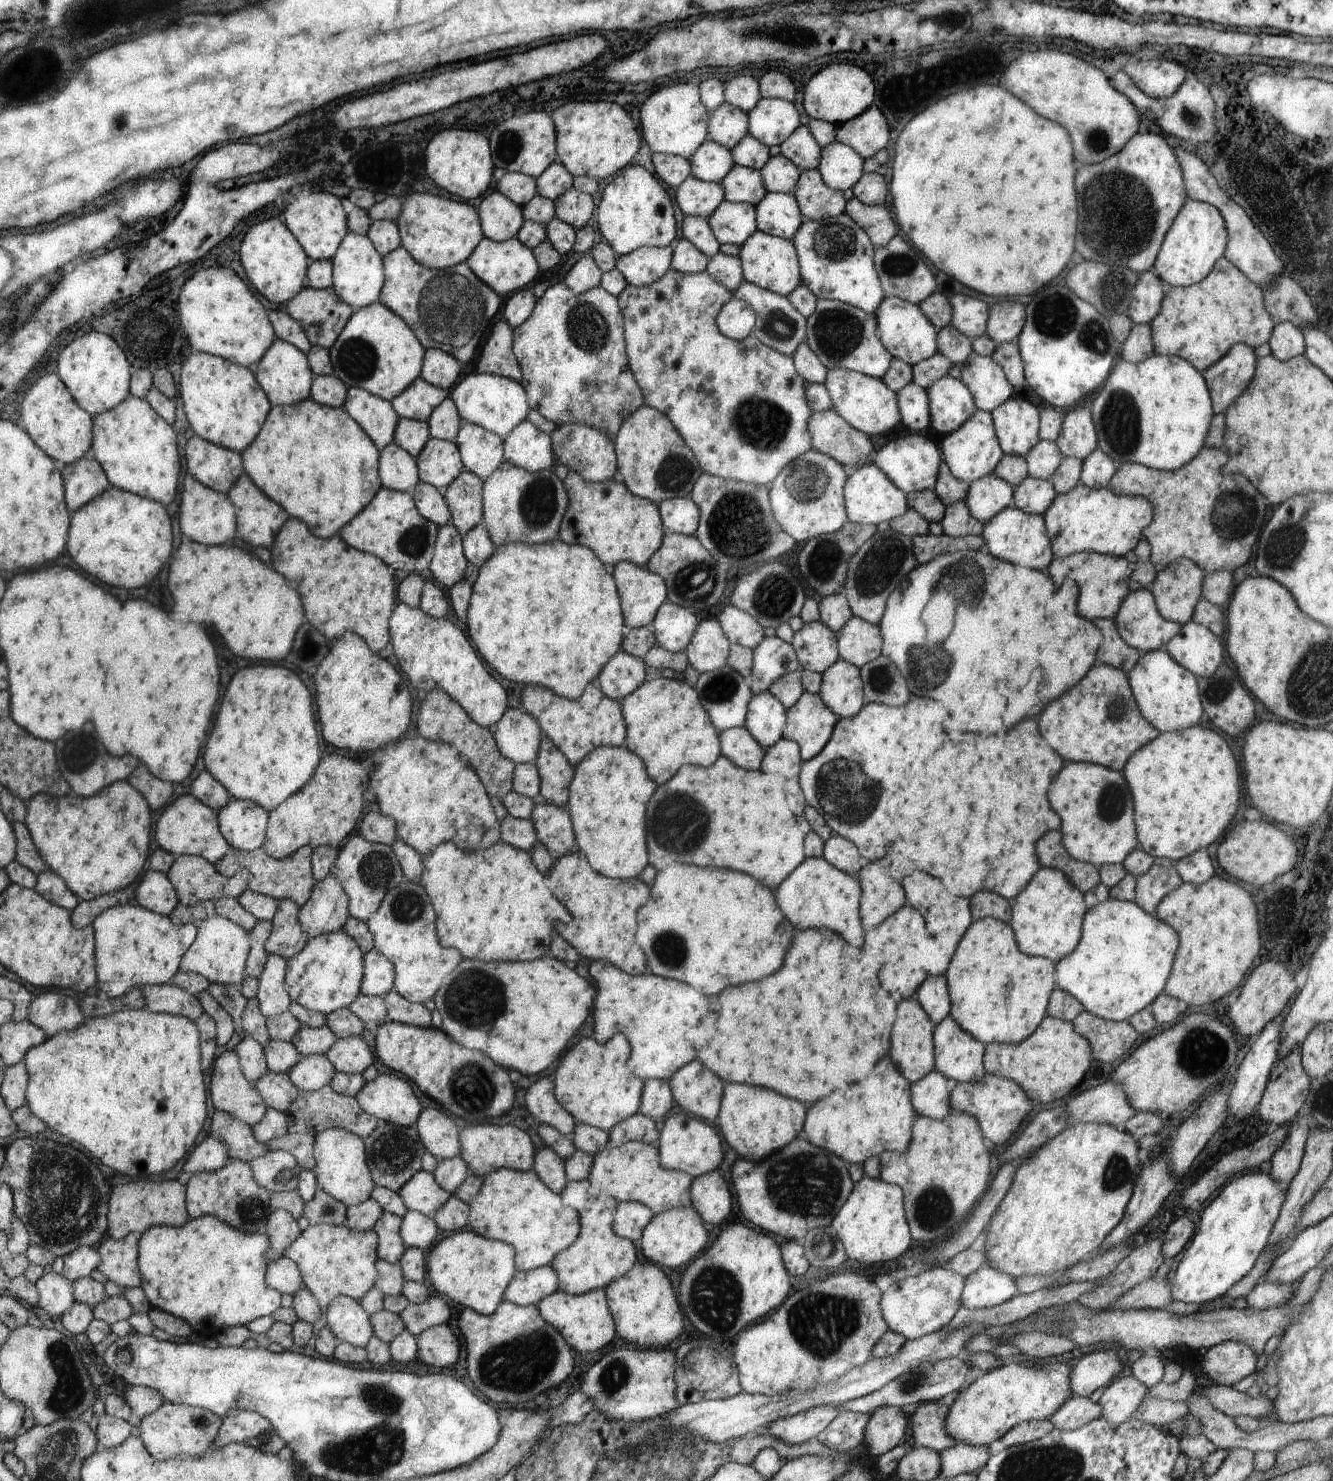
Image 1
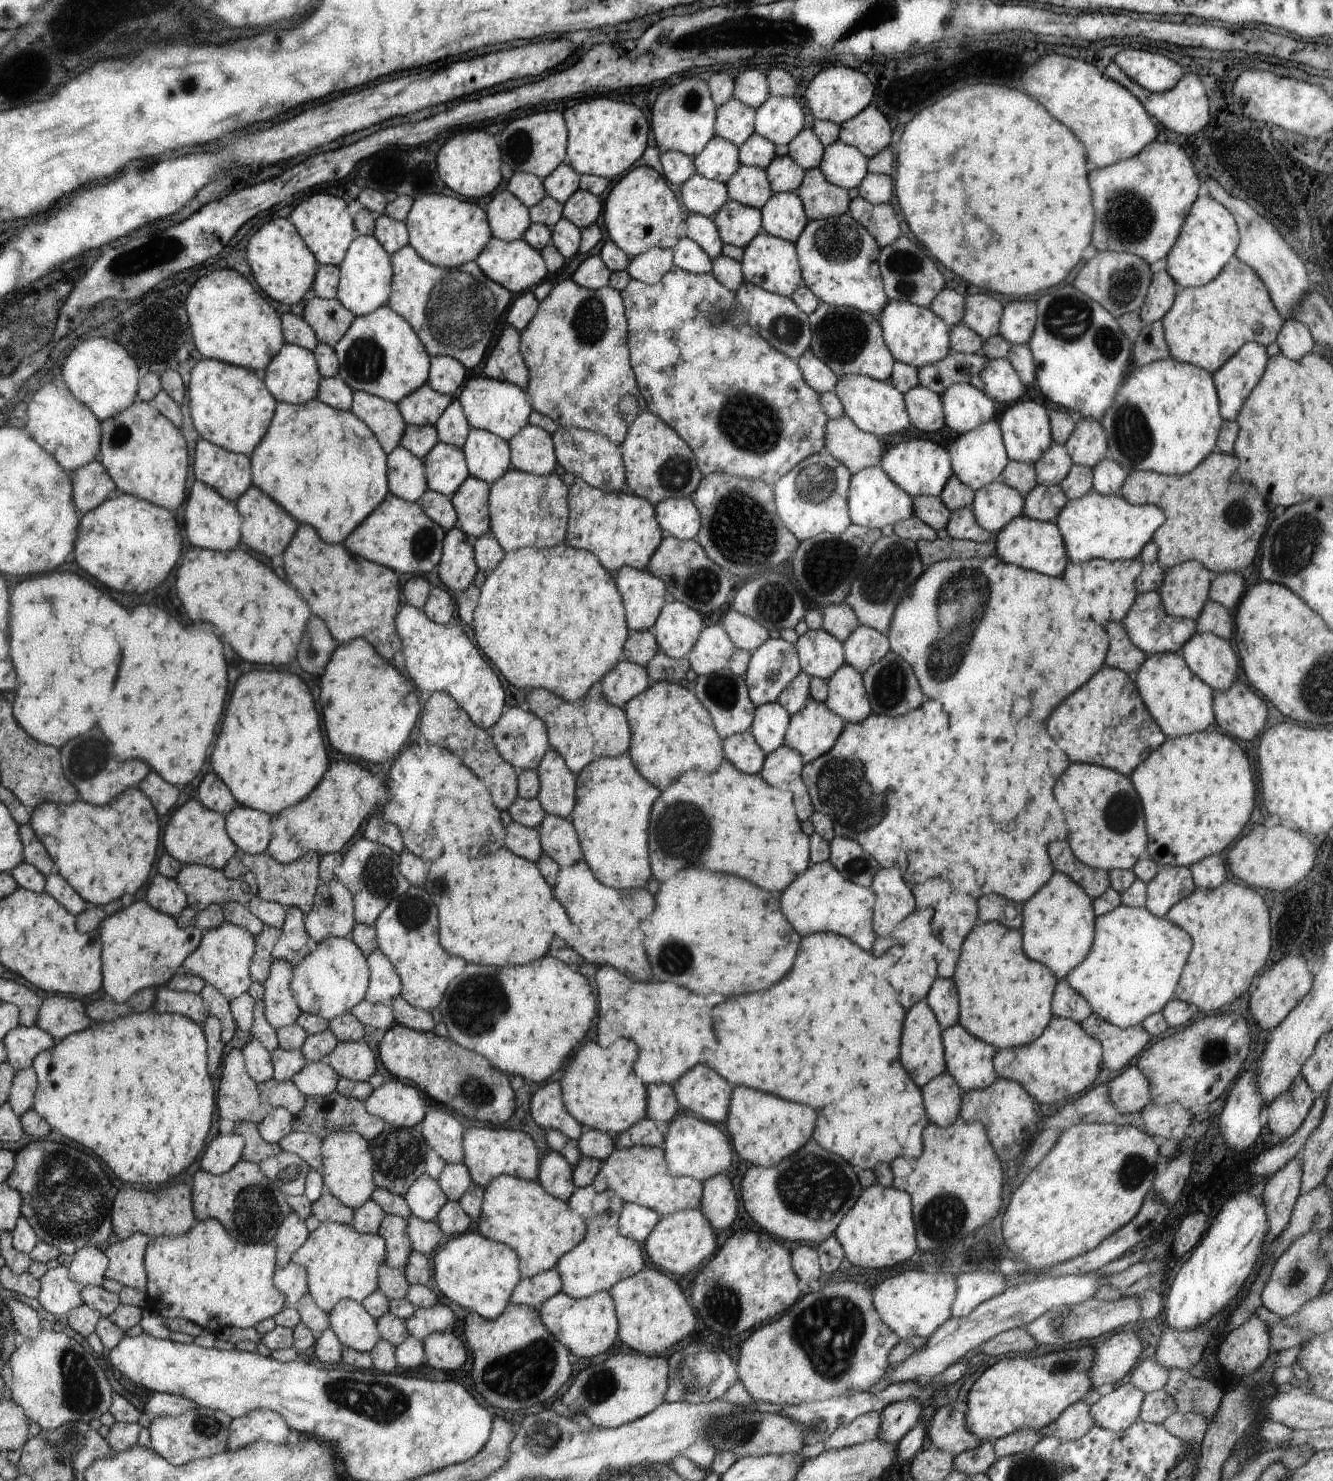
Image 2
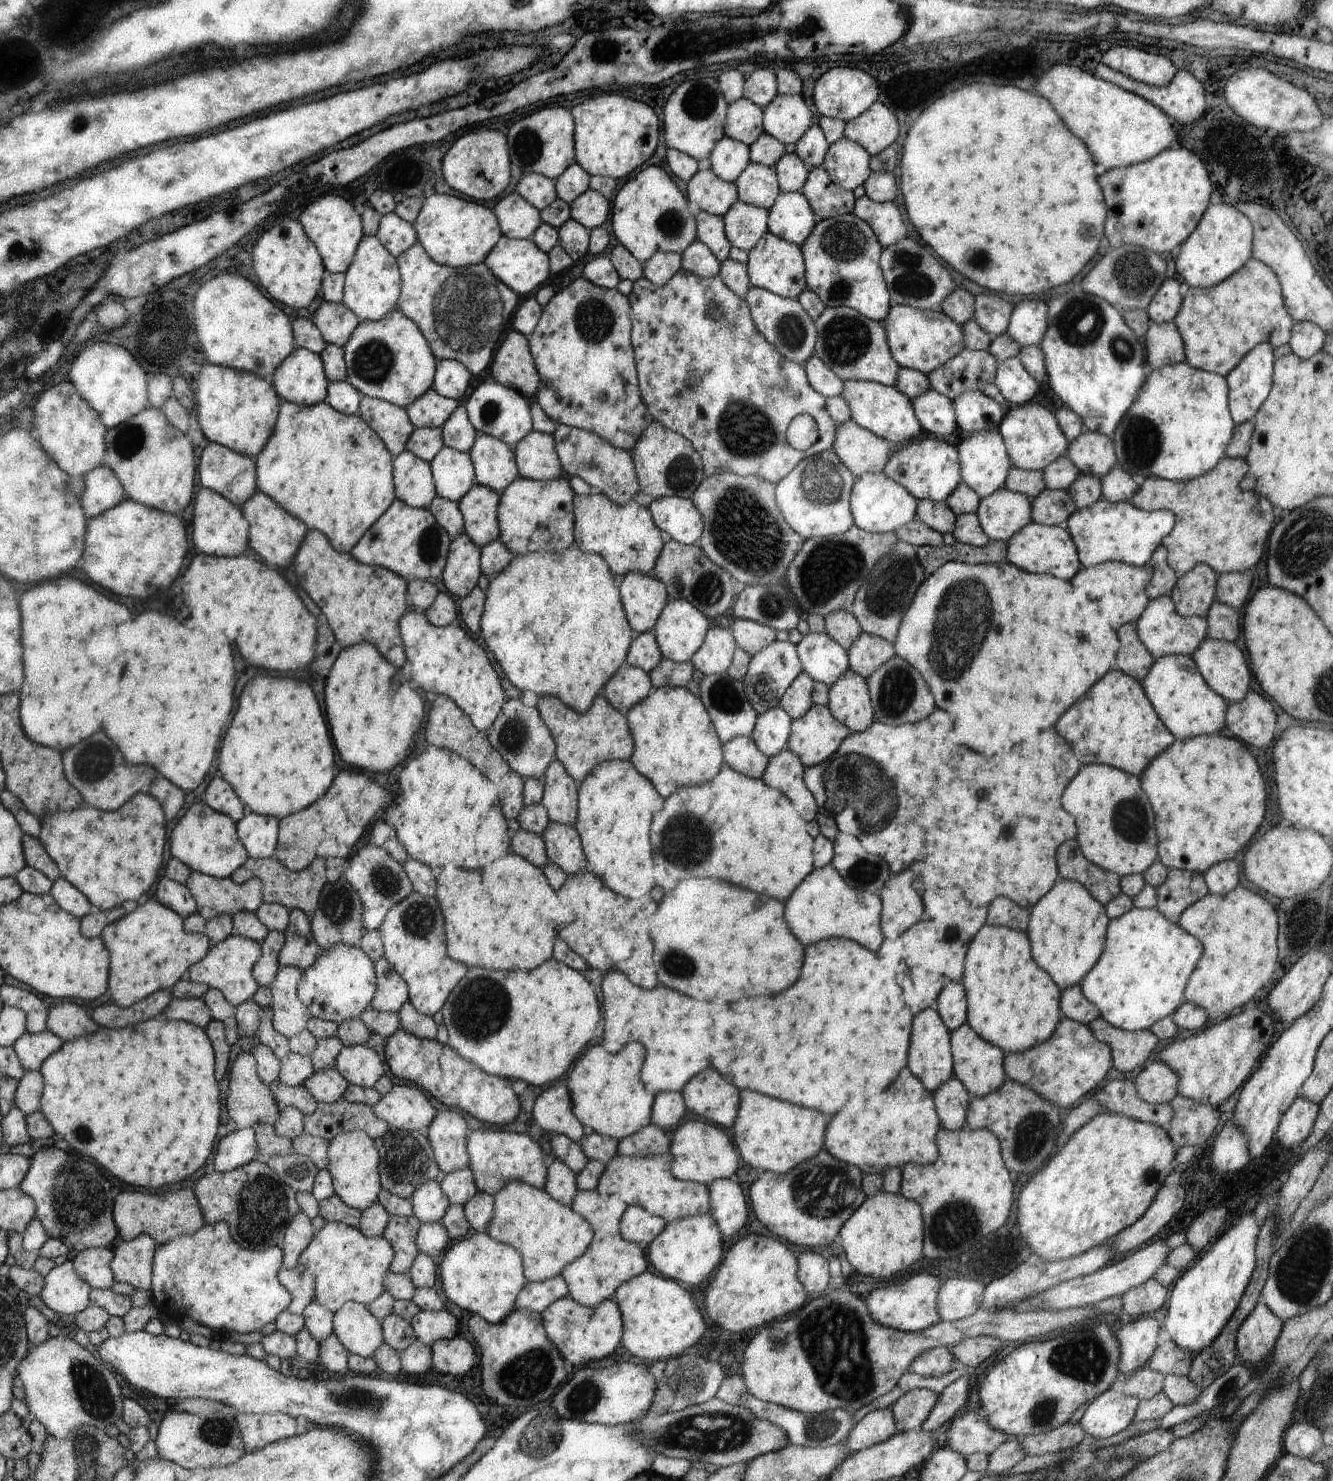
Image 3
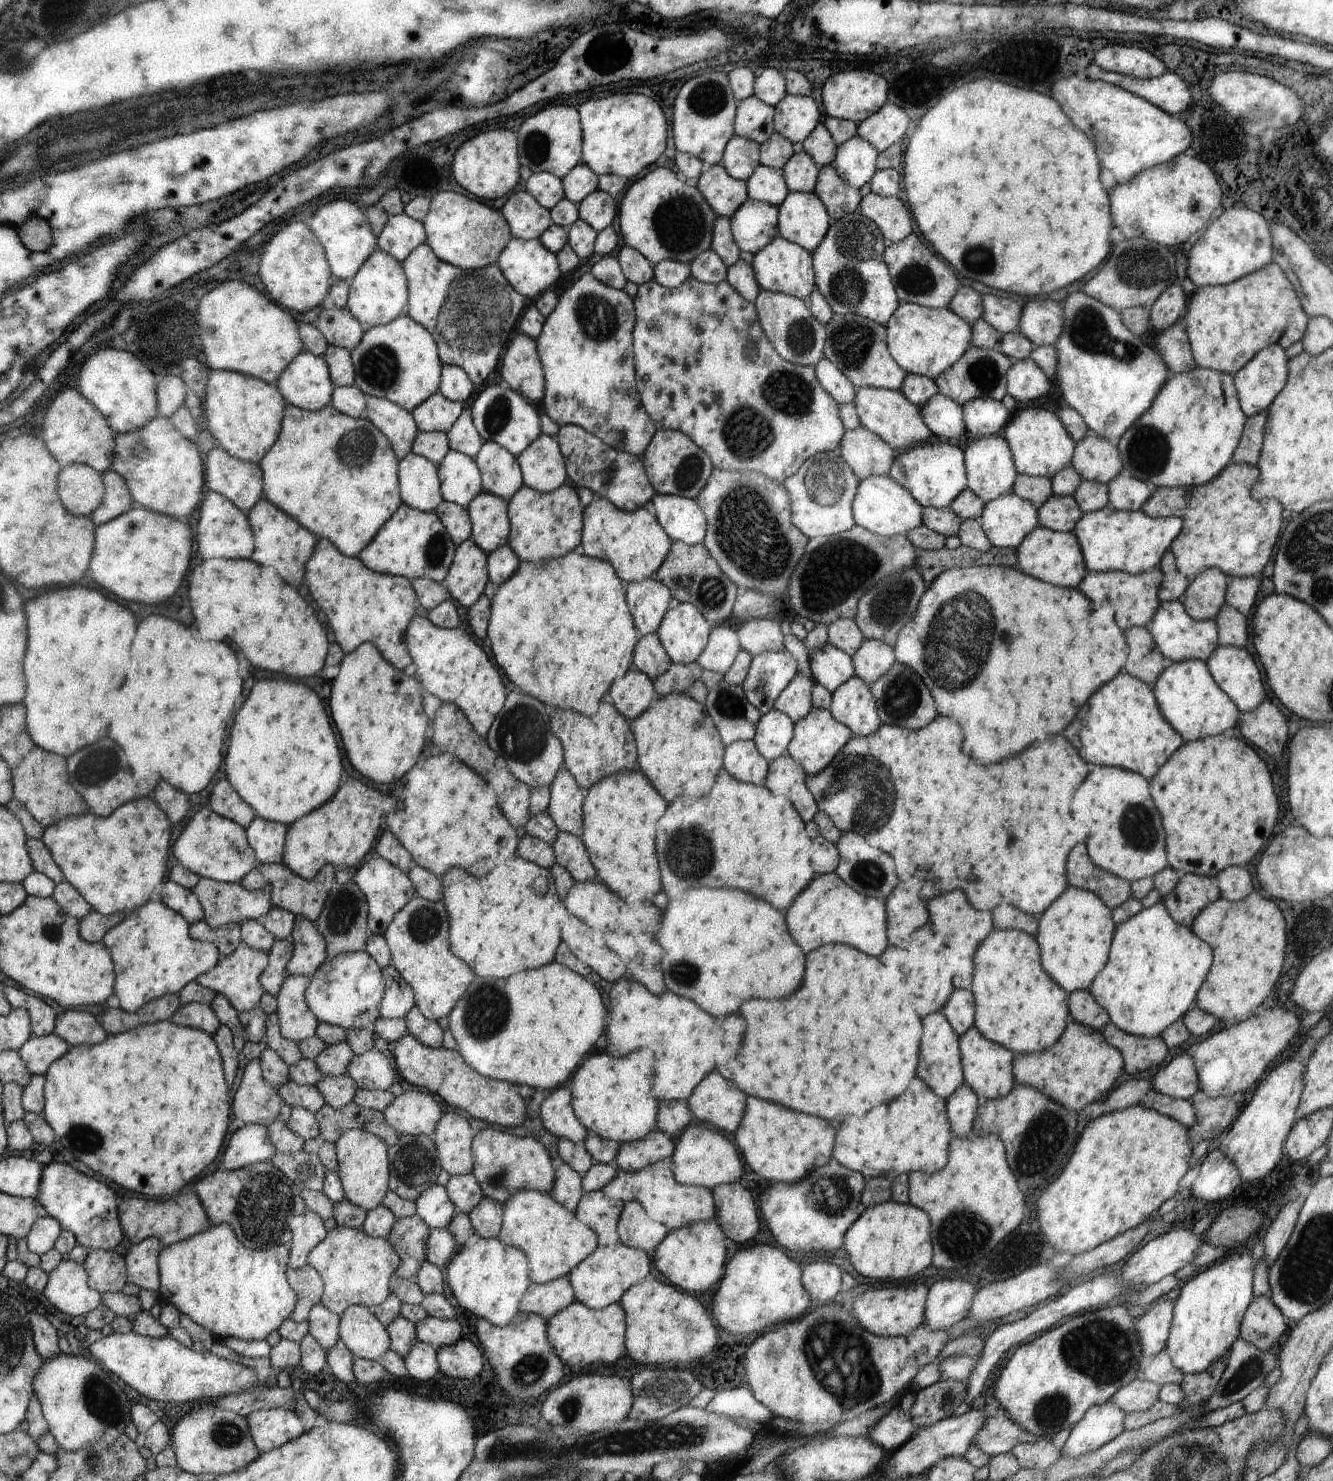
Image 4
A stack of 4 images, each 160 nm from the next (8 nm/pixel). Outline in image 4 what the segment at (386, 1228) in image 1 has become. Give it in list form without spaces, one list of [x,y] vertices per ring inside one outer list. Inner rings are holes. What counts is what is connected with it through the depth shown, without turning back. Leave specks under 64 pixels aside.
[[[418,1215],[397,1219],[388,1233],[388,1242],[401,1258],[394,1275],[401,1279],[414,1279],[422,1262],[426,1261],[426,1241],[430,1226]]]

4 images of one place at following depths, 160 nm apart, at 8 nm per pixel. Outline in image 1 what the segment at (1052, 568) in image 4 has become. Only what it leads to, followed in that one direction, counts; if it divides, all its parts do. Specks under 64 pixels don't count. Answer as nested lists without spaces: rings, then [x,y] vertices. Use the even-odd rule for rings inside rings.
[[[1014,506],[1006,507],[990,518],[990,522],[985,522],[981,537],[985,542],[984,550],[992,556],[1032,570],[1046,570],[1054,558],[1043,515],[1030,514]]]

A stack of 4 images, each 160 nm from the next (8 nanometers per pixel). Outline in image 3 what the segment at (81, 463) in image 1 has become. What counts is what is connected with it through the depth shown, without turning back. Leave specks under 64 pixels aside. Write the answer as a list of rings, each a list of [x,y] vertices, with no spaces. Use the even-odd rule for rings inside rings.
[[[104,465],[91,470],[82,478],[84,488],[79,499],[88,519],[128,499],[114,471]]]

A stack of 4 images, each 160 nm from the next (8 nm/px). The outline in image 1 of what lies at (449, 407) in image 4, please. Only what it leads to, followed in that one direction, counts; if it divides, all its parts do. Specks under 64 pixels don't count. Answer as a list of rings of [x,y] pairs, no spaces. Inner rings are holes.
[[[420,377],[404,393],[398,394],[391,403],[400,418],[427,421],[433,416],[438,405],[449,396],[449,390],[432,386]]]

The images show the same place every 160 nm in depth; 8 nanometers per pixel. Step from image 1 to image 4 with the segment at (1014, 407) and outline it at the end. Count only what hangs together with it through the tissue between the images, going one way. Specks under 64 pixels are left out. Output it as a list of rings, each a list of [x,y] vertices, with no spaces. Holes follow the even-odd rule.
[[[1024,408],[1013,412],[1011,422],[1000,433],[1008,442],[1016,471],[1022,475],[1051,479],[1071,465],[1076,442],[1054,412],[1042,408]]]

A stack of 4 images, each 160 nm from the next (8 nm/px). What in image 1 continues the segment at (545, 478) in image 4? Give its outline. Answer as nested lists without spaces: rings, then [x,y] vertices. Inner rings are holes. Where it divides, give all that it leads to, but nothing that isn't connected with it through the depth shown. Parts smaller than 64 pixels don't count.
[[[522,422],[504,442],[505,461],[513,466],[540,472],[551,469],[554,464],[550,436],[533,422]]]

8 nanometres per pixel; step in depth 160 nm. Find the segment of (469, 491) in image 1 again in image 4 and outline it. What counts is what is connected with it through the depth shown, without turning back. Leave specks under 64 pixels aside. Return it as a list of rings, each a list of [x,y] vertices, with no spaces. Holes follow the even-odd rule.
[[[485,491],[474,497],[466,507],[472,522],[471,539],[490,551],[509,544],[510,518],[509,501]]]

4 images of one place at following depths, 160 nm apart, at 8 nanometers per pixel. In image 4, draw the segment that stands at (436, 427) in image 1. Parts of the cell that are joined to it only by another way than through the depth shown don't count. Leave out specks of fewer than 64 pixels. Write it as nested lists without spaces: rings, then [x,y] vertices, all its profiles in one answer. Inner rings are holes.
[[[470,409],[464,410],[453,428],[445,432],[449,437],[451,450],[470,455],[474,459],[485,440],[480,436],[473,423]]]

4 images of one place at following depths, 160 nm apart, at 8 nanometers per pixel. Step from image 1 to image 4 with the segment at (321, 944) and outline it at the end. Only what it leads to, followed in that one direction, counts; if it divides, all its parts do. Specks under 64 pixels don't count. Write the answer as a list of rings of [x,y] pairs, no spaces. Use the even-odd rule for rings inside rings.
[[[365,950],[360,952],[340,953],[328,958],[316,973],[311,976],[310,984],[305,990],[305,1001],[310,1010],[322,1023],[330,1023],[350,1029],[368,1029],[373,1031],[373,1024],[380,1016],[381,1000],[385,991],[381,966]]]

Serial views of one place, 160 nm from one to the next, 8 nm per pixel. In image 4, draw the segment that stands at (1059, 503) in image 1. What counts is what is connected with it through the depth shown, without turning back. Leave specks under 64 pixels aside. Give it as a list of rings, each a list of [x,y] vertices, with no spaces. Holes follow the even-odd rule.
[[[1106,506],[1102,510],[1084,514],[1073,534],[1079,542],[1088,571],[1122,571],[1135,575],[1159,564],[1171,542],[1182,534],[1182,524],[1184,522],[1176,516],[1150,517],[1141,511],[1126,512]]]

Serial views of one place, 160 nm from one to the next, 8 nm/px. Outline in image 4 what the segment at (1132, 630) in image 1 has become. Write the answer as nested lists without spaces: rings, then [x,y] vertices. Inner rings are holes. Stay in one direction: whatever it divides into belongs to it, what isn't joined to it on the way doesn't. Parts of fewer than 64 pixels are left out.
[[[1179,599],[1161,602],[1158,611],[1154,613],[1153,618],[1148,621],[1145,627],[1150,631],[1157,649],[1172,662],[1184,659],[1206,662],[1219,645],[1218,627],[1215,620],[1199,621],[1190,618]]]

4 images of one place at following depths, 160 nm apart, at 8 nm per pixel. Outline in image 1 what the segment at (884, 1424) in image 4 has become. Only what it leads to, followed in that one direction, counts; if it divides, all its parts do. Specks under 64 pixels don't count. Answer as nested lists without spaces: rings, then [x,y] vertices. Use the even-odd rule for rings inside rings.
[[[844,1411],[816,1438],[836,1454],[856,1452],[858,1444],[865,1440],[864,1433],[869,1420],[869,1414]]]

